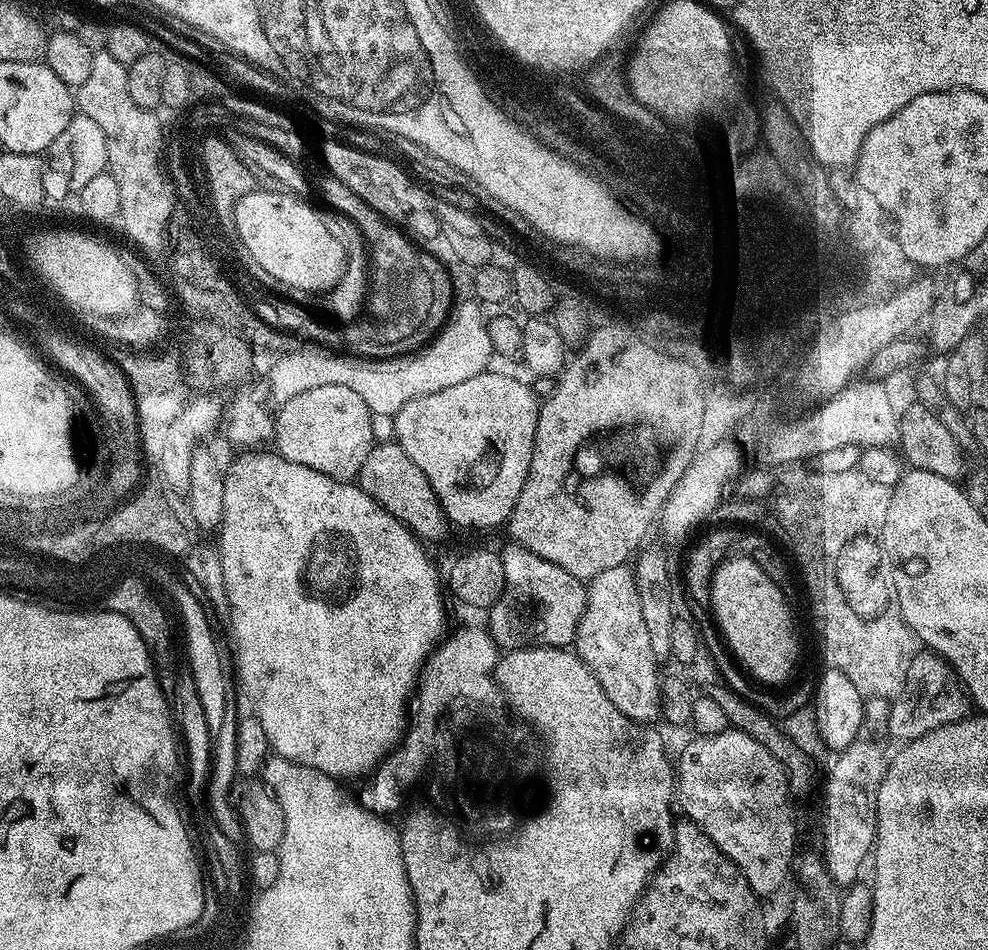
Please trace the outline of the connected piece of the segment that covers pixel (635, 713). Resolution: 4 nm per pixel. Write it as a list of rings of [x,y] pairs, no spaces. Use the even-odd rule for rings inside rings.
[[[628,564],[602,570],[586,588],[588,605],[576,631],[574,651],[598,678],[608,697],[624,714],[639,724],[652,724],[661,719],[661,669],[650,646],[650,634],[642,619],[642,602],[638,602],[636,573]]]

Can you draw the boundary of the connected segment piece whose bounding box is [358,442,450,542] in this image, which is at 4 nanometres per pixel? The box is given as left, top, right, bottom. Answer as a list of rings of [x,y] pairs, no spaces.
[[[389,442],[373,446],[370,454],[366,454],[366,462],[362,462],[358,483],[362,491],[370,494],[378,506],[382,506],[382,510],[394,514],[394,518],[398,518],[398,522],[406,525],[421,541],[440,540],[450,531],[448,519],[426,474],[410,459],[410,454],[402,450],[400,444]]]

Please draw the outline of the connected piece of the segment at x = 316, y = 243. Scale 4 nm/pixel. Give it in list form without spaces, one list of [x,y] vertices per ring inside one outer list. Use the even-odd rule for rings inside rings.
[[[254,191],[246,194],[237,201],[235,207],[232,209],[231,220],[235,224],[236,236],[241,243],[244,244],[248,251],[249,257],[254,258],[254,262],[258,262],[261,273],[268,278],[278,278],[278,282],[286,282],[286,286],[295,290],[306,290],[309,294],[323,294],[337,284],[344,277],[344,270],[346,267],[346,248],[340,245],[340,240],[331,232],[330,229],[324,225],[324,220],[311,208],[308,204],[303,204],[299,195],[293,194],[290,191],[284,193],[268,193],[262,191]]]

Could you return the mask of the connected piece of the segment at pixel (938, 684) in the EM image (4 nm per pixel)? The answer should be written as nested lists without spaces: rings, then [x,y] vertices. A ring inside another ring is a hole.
[[[927,651],[924,654],[916,655],[912,660],[910,669],[906,673],[902,695],[891,701],[892,706],[888,714],[888,730],[892,737],[900,740],[899,743],[916,741],[931,730],[953,724],[969,715],[970,701],[965,689],[955,675],[947,674],[947,670],[944,661],[933,652]],[[944,672],[948,677],[942,674]],[[922,674],[930,676],[922,680],[922,678],[918,678]]]

